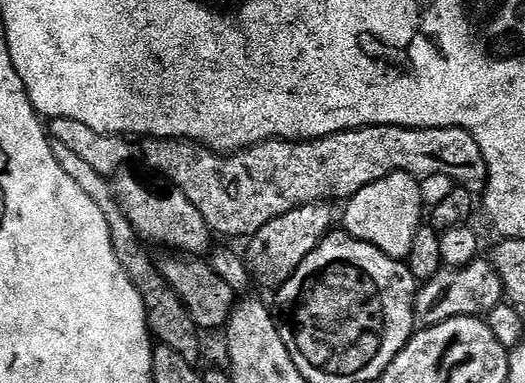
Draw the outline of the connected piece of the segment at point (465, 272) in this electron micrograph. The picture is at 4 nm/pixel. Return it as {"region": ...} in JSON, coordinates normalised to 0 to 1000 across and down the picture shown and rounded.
{"region":[[[910,671],[888,697],[842,702],[821,734],[800,742],[787,789],[787,841],[796,856],[827,854],[874,828],[922,825],[958,786],[962,757],[930,674]]]}

